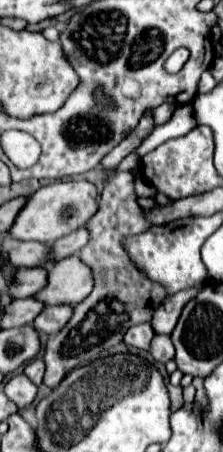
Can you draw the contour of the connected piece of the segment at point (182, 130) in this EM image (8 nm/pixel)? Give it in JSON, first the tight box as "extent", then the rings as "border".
{"extent":[136,104,198,156],"border":[[[180,104],[180,106],[174,110],[172,118],[170,118],[166,124],[156,126],[154,132],[136,148],[136,154],[138,154],[138,156],[144,156],[144,154],[148,154],[150,150],[158,148],[162,142],[166,142],[166,140],[170,140],[170,138],[176,138],[176,136],[184,136],[184,134],[188,134],[192,128],[196,128],[198,124],[196,124],[196,118],[194,118],[194,112],[192,112],[192,110],[194,110],[192,104]]]}

